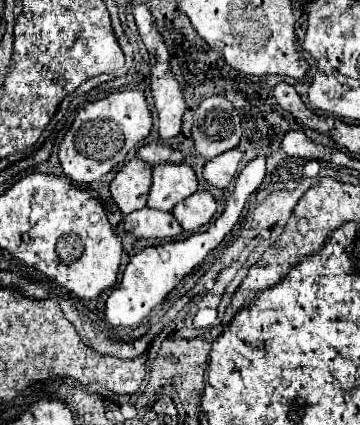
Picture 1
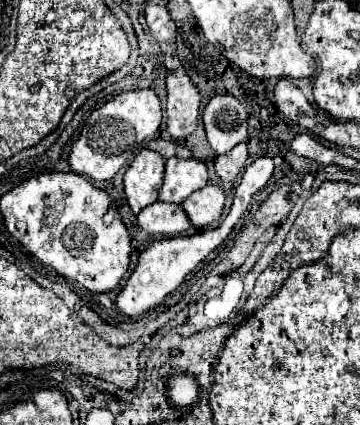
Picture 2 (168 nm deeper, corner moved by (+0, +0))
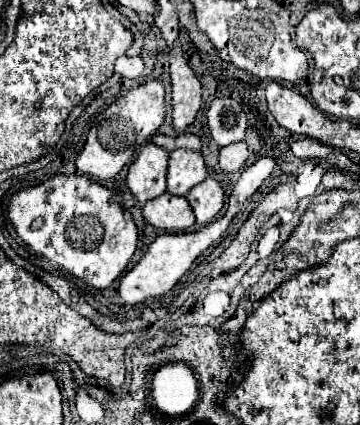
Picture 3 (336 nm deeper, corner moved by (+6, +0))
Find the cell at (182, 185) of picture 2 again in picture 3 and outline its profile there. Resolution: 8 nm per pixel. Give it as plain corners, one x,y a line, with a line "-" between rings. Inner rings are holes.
178,148
170,152
168,164
168,192
186,196
196,184
206,180
206,162
202,152

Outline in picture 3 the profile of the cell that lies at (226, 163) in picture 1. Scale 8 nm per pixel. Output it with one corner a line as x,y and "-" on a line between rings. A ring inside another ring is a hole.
234,142
230,146
220,148
220,168
224,172
238,172
248,160
246,142

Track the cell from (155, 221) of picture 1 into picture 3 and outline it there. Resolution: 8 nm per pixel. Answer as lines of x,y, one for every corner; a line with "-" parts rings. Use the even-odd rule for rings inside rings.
170,192
146,202
142,214
148,224
166,232
184,232
196,224
190,202
184,196
174,196

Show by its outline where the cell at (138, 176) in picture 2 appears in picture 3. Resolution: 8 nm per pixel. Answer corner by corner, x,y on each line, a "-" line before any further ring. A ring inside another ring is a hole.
146,144
128,168
126,184
140,204
146,204
152,198
158,198
166,192
166,170
168,170
168,152
156,144

